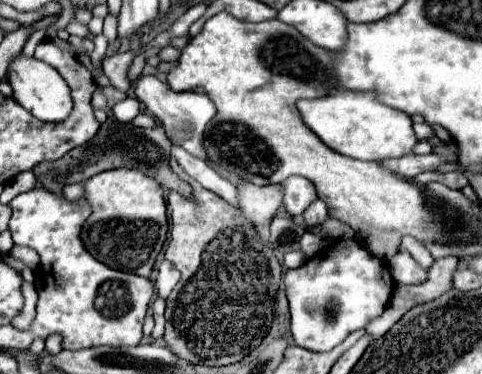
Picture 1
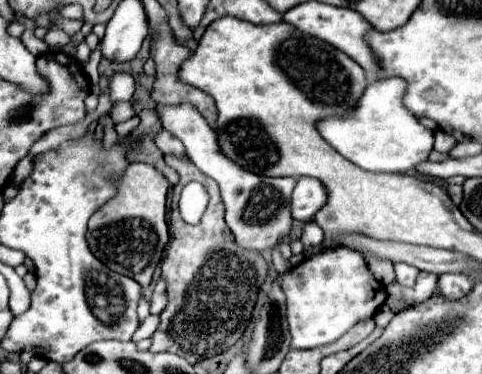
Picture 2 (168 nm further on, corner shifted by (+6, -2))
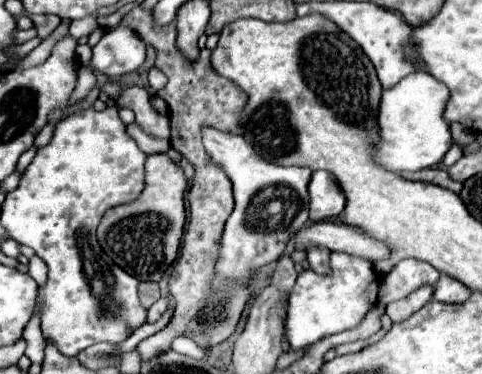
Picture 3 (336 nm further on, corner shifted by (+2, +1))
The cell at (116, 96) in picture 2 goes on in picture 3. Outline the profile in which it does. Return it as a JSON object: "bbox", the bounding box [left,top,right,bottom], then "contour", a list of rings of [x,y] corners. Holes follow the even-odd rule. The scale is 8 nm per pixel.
{"bbox":[1,106,147,356],"contour":[[[107,106],[103,112],[89,108],[57,124],[51,142],[37,150],[19,186],[1,206],[1,226],[9,238],[33,248],[49,268],[47,284],[37,294],[35,314],[41,318],[43,336],[65,356],[77,356],[97,342],[119,344],[147,322],[147,312],[137,298],[139,280],[113,264],[115,284],[107,296],[111,308],[103,310],[101,300],[91,294],[81,256],[81,244],[97,246],[95,230],[105,210],[141,194],[145,158],[125,132],[119,106]]]}

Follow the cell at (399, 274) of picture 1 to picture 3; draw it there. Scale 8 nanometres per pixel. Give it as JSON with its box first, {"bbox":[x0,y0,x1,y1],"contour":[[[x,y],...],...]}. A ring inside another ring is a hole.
{"bbox":[379,258,439,302],"contour":[[[407,258],[407,260],[401,260],[387,276],[383,276],[379,294],[381,298],[393,302],[417,290],[419,286],[435,284],[437,280],[439,280],[439,272],[431,264],[423,260]]]}

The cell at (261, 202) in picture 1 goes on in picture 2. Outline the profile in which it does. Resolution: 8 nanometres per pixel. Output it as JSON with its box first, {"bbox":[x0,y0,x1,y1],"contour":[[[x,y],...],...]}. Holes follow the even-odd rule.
{"bbox":[157,105,297,251],"contour":[[[175,105],[175,107],[157,107],[157,113],[161,117],[161,123],[169,133],[181,139],[181,143],[187,149],[189,159],[211,179],[219,183],[221,197],[225,203],[225,221],[231,229],[235,243],[249,251],[267,251],[281,243],[285,235],[289,235],[293,217],[291,207],[287,209],[287,203],[291,201],[291,193],[297,185],[297,179],[293,177],[265,177],[255,175],[237,163],[233,163],[227,155],[221,153],[221,147],[217,143],[215,131],[209,127],[209,123],[197,115],[197,109],[191,105]]]}

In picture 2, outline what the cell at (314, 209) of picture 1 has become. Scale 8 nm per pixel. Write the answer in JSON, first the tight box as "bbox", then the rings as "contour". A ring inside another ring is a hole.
{"bbox":[301,221,323,253],"contour":[[[315,221],[307,223],[303,229],[303,235],[301,235],[301,243],[305,247],[305,253],[311,251],[313,247],[319,247],[321,241],[323,241],[323,231],[319,229],[319,225]]]}

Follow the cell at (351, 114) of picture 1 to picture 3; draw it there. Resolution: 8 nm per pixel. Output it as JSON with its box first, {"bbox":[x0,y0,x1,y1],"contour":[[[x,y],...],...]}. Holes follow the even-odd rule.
{"bbox":[373,72,453,172],"contour":[[[413,72],[397,86],[383,90],[377,114],[379,142],[373,148],[373,160],[389,172],[415,172],[439,164],[453,144],[449,124],[443,120],[449,90],[427,72]]]}

